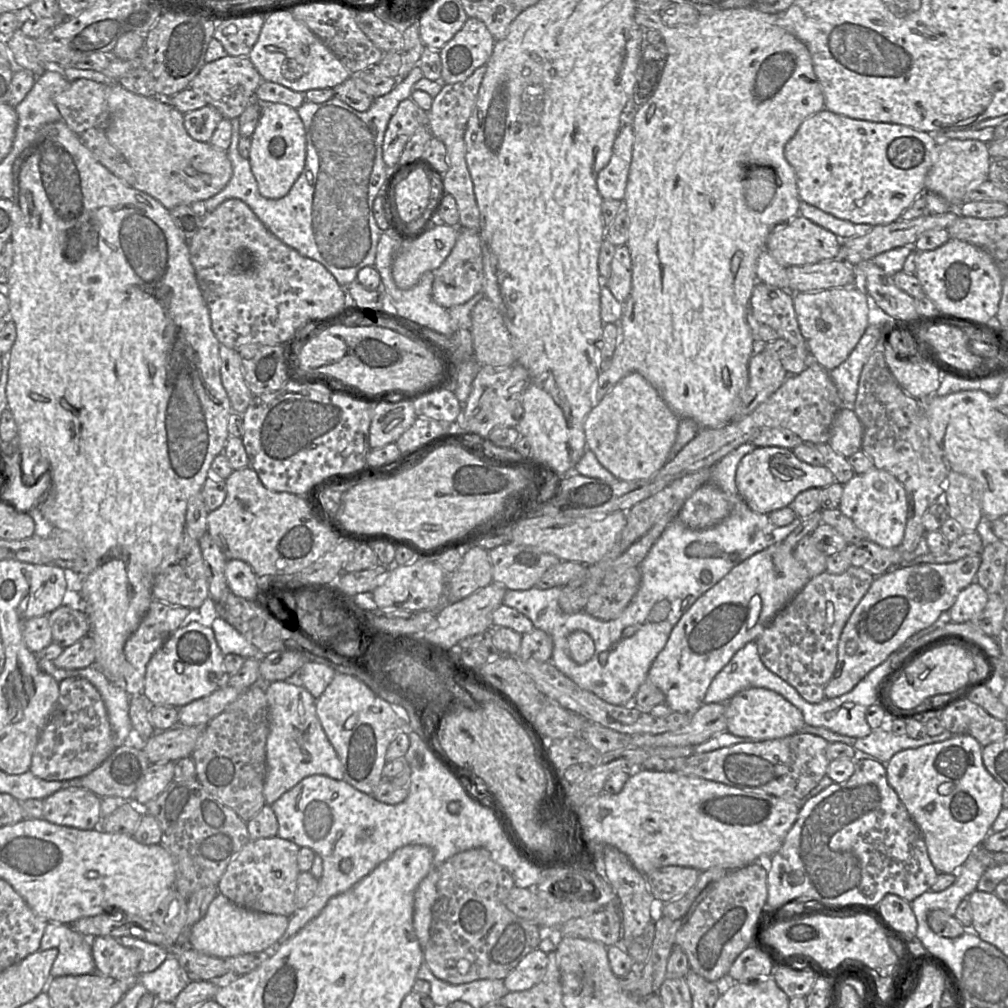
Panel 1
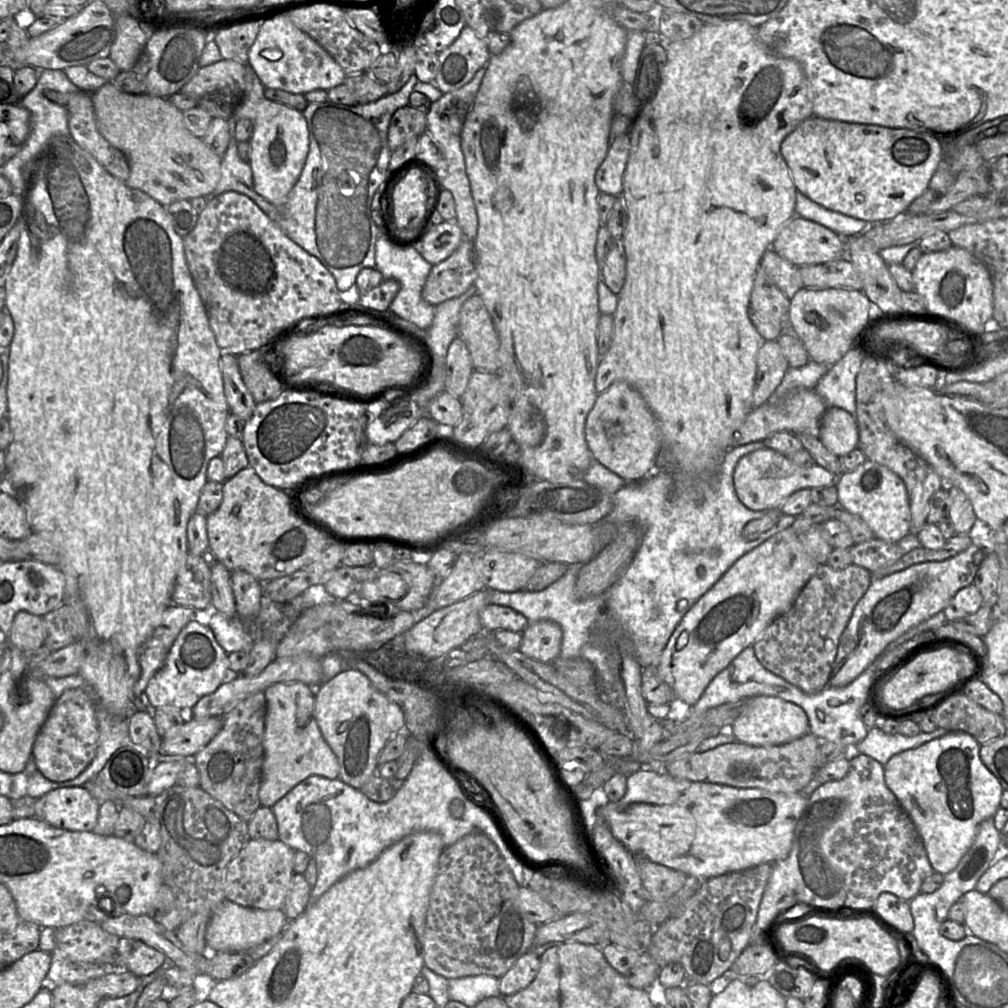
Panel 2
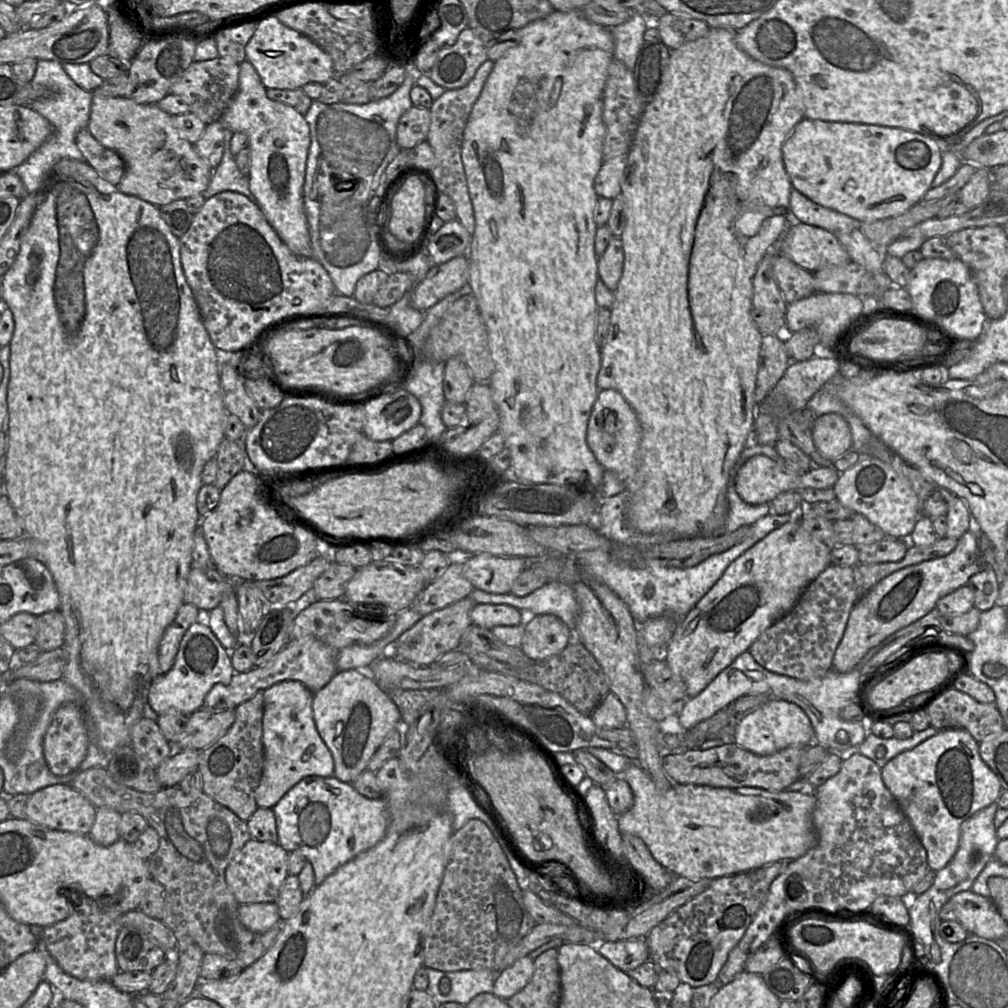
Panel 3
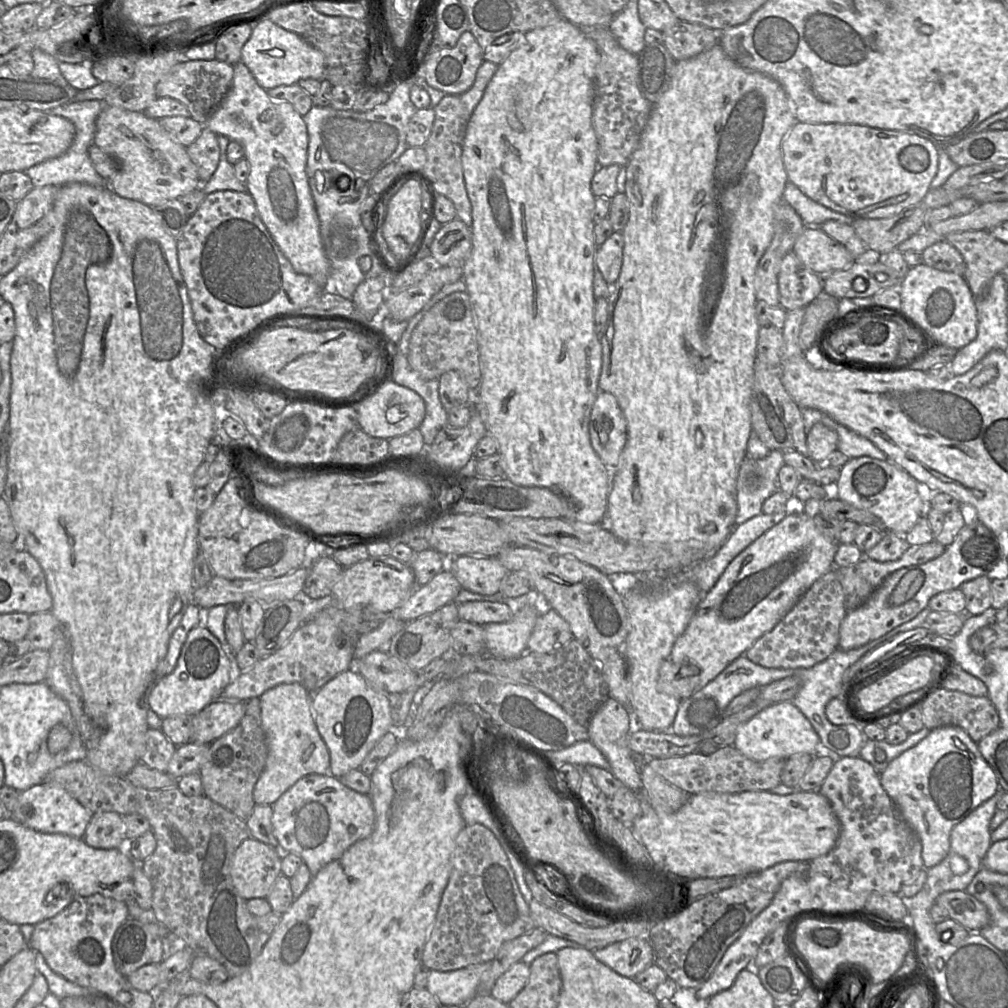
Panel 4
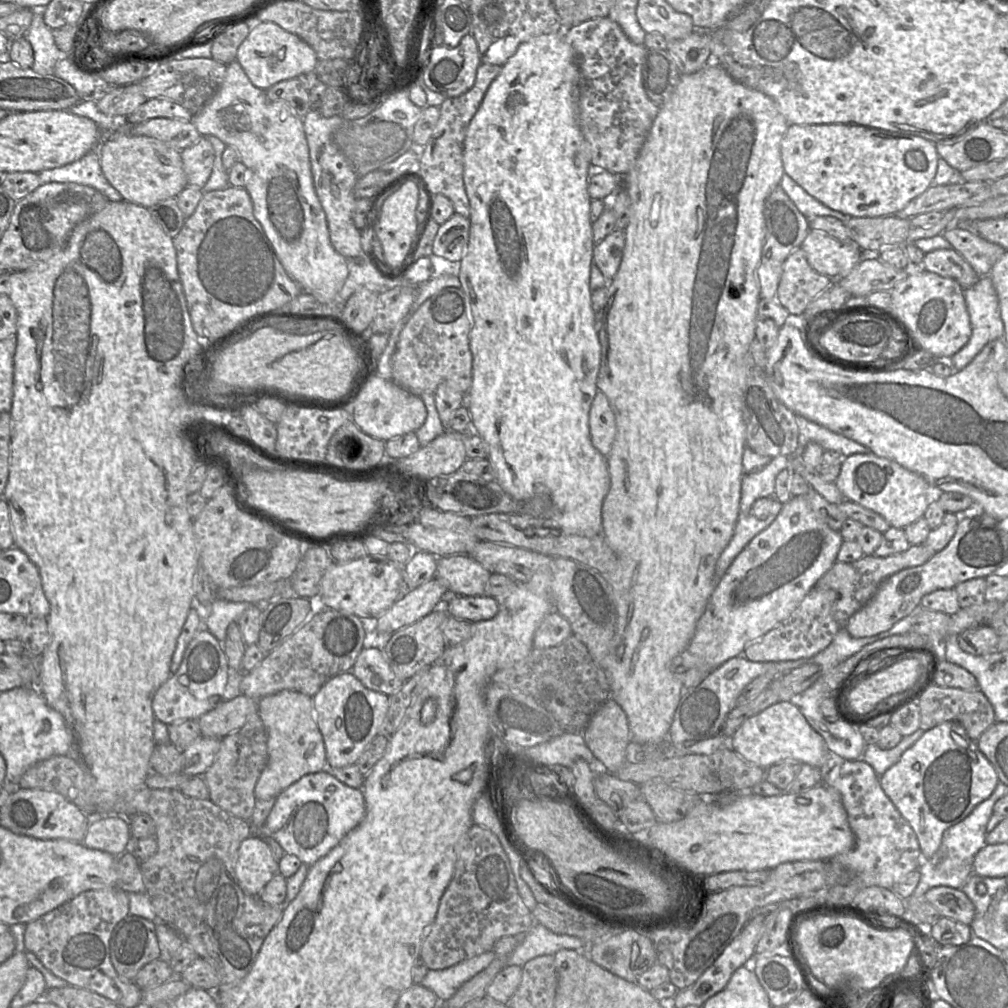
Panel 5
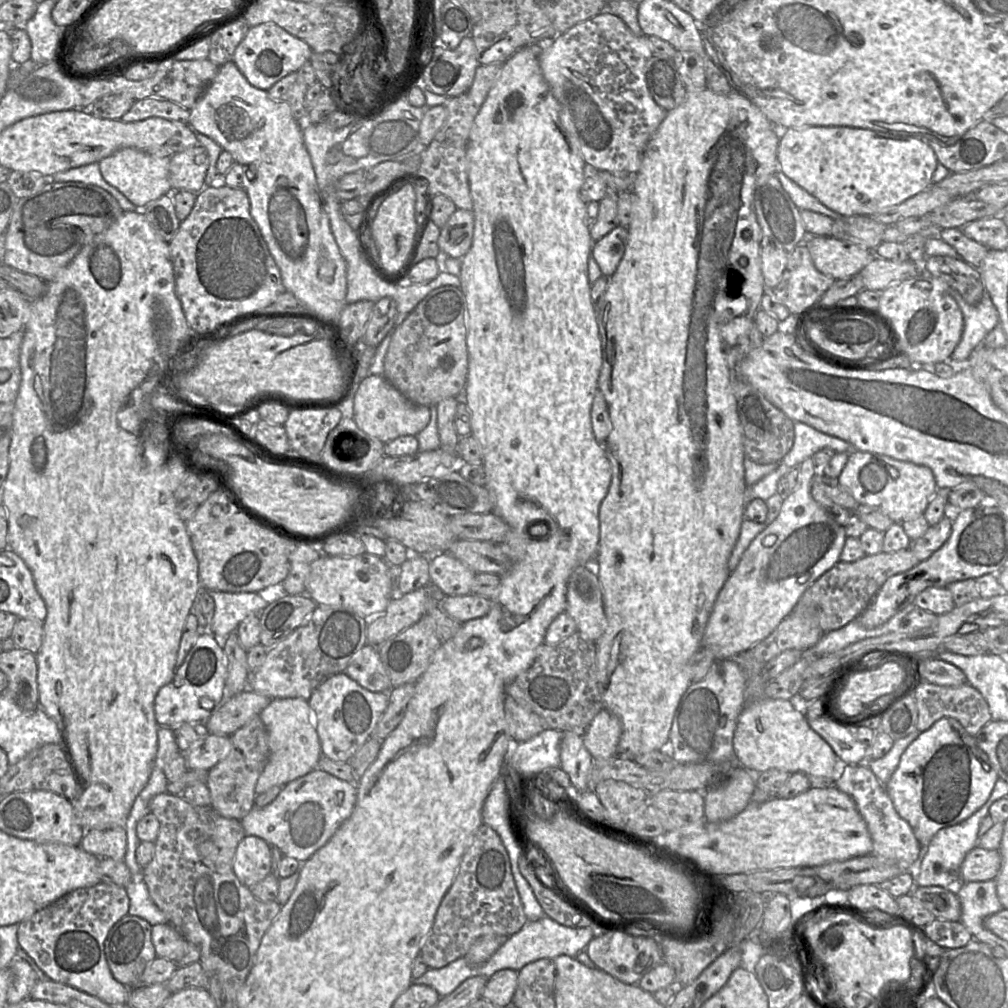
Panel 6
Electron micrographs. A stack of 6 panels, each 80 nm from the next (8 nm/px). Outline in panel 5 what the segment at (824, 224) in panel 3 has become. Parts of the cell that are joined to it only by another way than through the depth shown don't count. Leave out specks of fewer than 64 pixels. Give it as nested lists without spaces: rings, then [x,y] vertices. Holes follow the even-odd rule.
[[[785,172],[781,178],[780,185],[788,197],[793,201],[797,209],[806,217],[832,216],[841,222],[847,222],[851,217],[843,213],[830,209],[820,201],[808,194]]]

